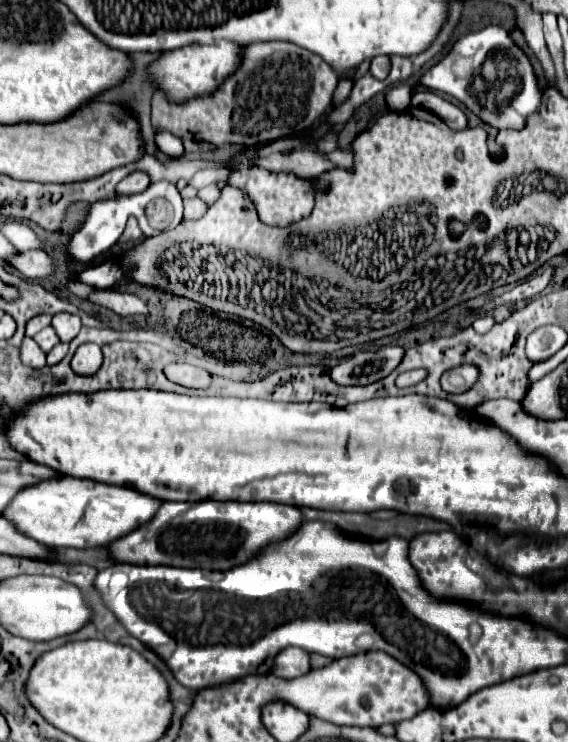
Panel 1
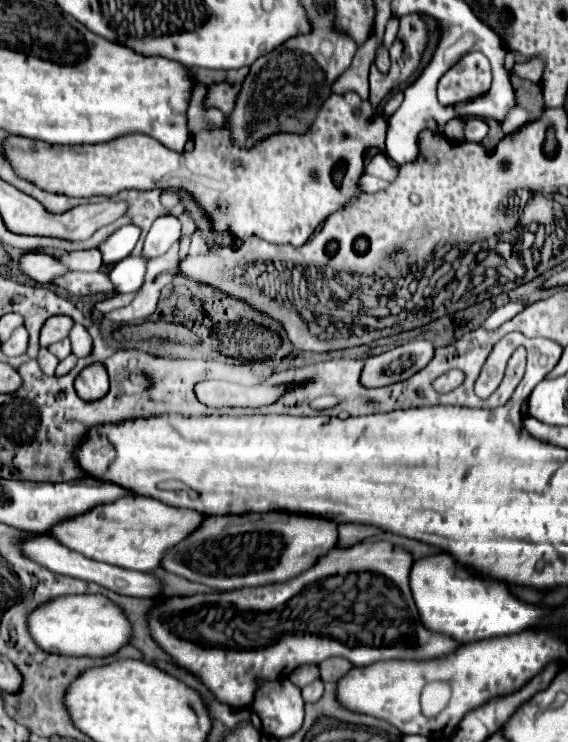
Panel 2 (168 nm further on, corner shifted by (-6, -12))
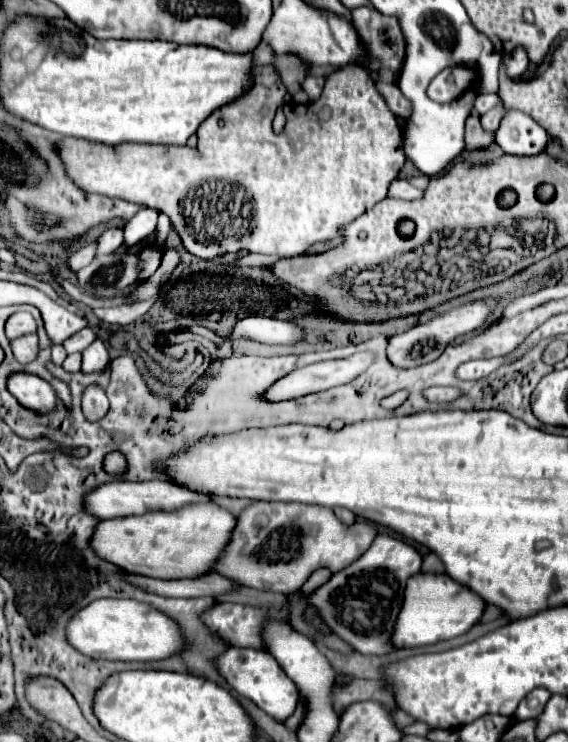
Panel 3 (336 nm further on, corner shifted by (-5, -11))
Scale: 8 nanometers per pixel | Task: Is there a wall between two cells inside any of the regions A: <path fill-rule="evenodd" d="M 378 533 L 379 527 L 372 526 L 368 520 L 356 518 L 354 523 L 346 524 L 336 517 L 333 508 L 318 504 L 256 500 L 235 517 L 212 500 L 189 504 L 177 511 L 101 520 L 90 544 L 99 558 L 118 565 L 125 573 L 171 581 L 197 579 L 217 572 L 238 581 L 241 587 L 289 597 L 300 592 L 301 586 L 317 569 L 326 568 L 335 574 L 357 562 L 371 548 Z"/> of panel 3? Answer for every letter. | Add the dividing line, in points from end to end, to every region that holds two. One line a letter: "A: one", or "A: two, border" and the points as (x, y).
A: two, border (238, 517), (236, 525), (232, 530), (231, 538), (213, 567), (214, 571)

